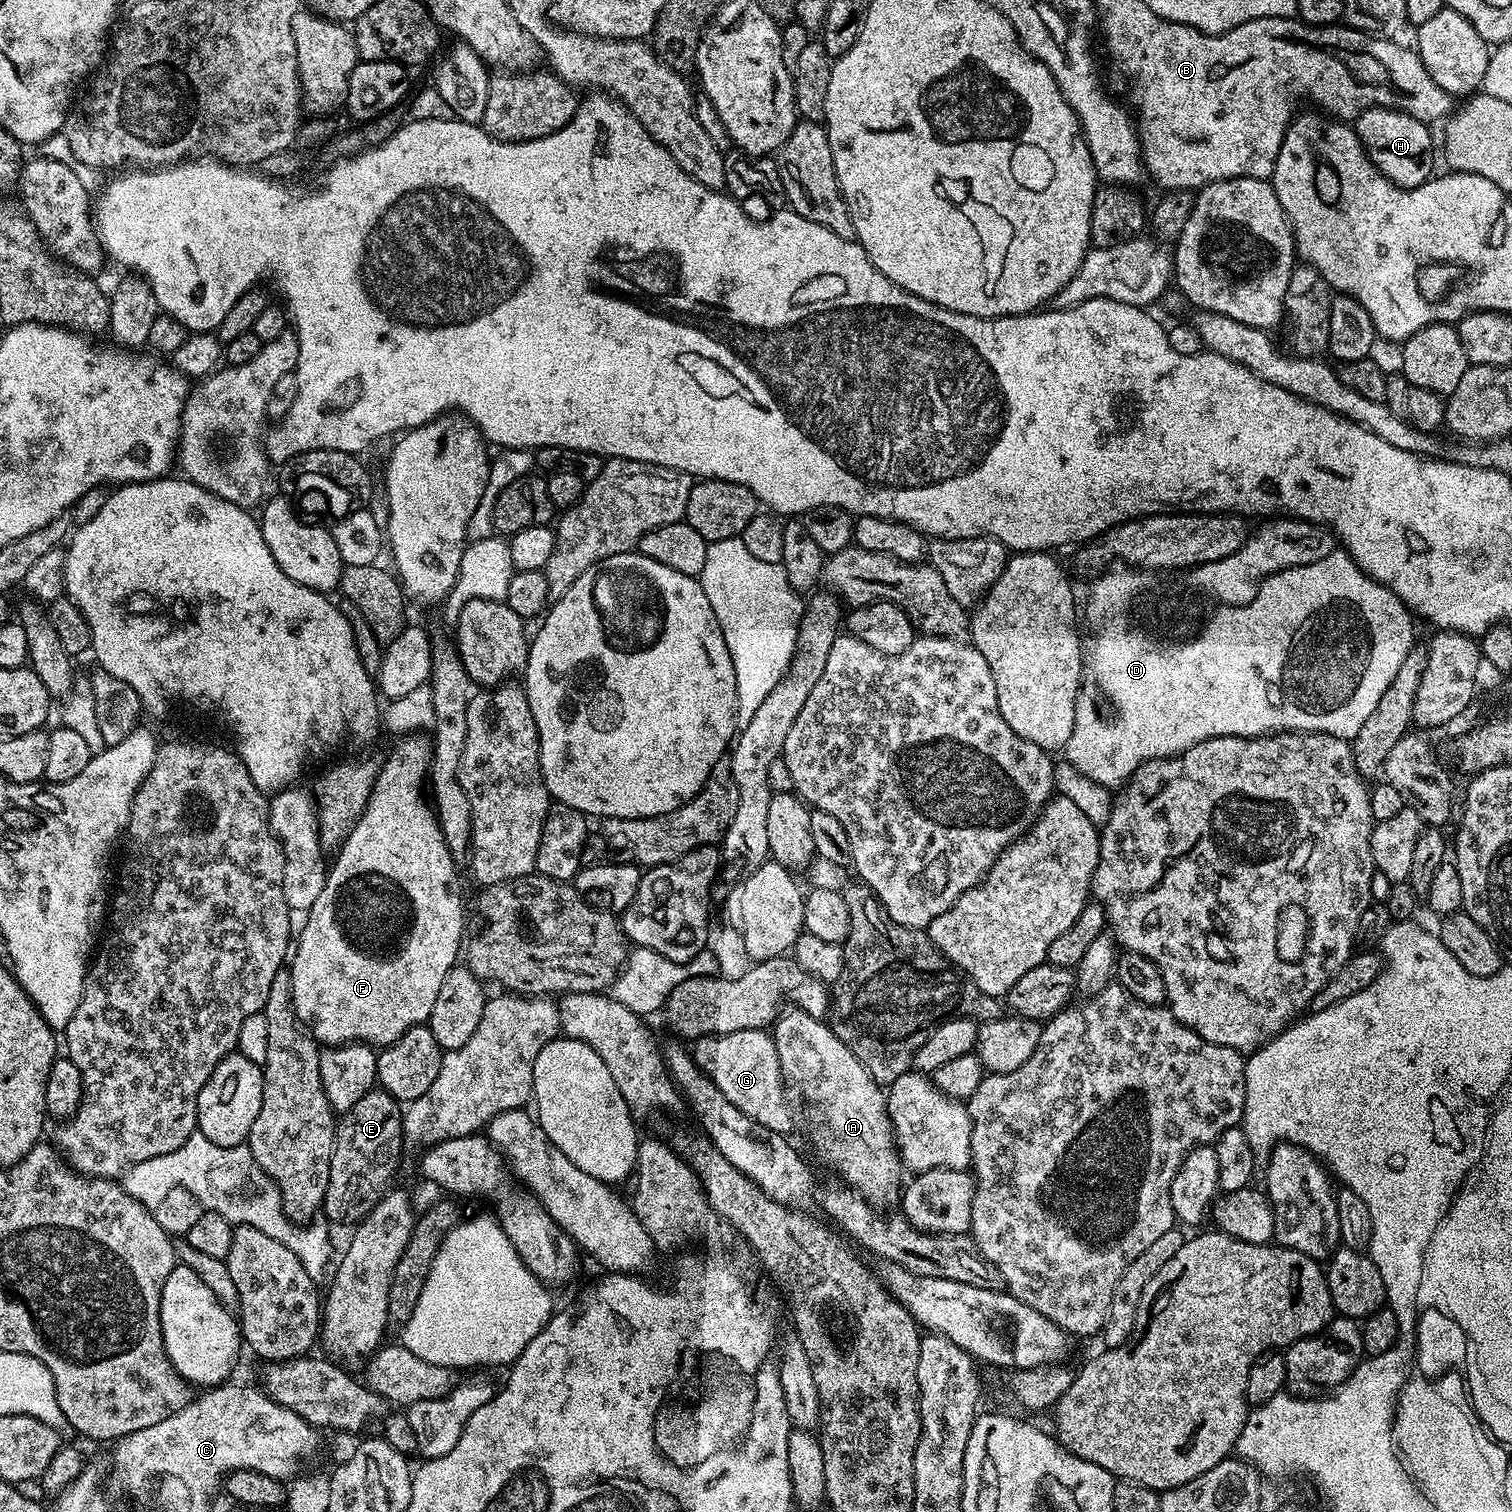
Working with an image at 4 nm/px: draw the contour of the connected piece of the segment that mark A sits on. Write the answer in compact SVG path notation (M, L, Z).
M790 1006L783 1009L772 1026L772 1037L785 1083L789 1087L794 1086L812 1104L810 1114L820 1125L814 1134L819 1156L834 1166L849 1187L859 1191L873 1204L880 1204L894 1191L897 1193L902 1184L902 1161L892 1134L885 1089L870 1078L869 1072L858 1062L853 1051L834 1034L829 1023L811 1017L801 1008Z

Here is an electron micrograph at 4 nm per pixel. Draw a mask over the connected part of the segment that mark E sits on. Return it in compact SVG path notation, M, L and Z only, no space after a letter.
M373 1090L366 1094L366 1098L360 1099L348 1112L339 1117L336 1126L336 1145L332 1147L332 1157L330 1158L330 1182L324 1195L322 1205L323 1215L328 1215L327 1219L333 1225L349 1224L355 1226L364 1220L370 1210L389 1191L392 1175L396 1172L396 1167L400 1164L400 1144L404 1135L404 1117L401 1105L390 1093L383 1090Z

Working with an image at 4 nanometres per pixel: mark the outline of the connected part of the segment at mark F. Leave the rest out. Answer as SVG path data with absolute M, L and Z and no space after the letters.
M408 734L401 740L404 741L385 758L384 764L382 760L379 765L366 810L335 853L335 856L337 855L336 861L333 864L331 861L330 867L327 869L322 894L318 894L314 906L306 914L305 920L308 921L305 922L301 932L299 929L298 939L295 941L294 951L290 956L292 1005L296 1015L300 1017L301 1021L306 1022L311 1031L312 1039L324 1046L339 1046L357 1042L373 1046L393 1044L399 1036L406 1034L406 1030L410 1030L415 1024L424 1024L427 1021L430 1010L434 1010L434 1001L438 999L438 990L442 990L442 982L446 982L446 974L458 964L458 955L464 936L464 933L462 934L464 930L464 904L460 901L460 888L456 885L458 864L453 859L451 850L447 848L437 813L426 795L426 781L429 779L433 745L430 743L429 737L424 734Z

